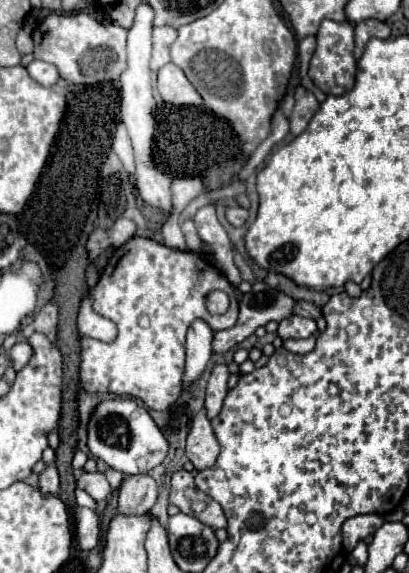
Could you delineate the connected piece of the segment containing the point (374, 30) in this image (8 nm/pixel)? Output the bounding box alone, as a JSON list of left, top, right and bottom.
[354,19,390,59]

